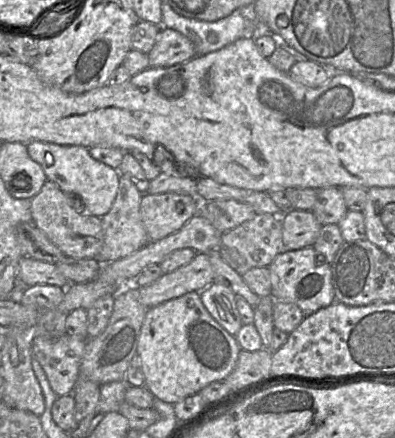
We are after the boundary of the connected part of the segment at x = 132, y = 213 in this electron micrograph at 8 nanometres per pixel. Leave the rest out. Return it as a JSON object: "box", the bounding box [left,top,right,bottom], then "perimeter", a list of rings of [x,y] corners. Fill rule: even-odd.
{"box":[96,175,149,264],"perimeter":[[[120,175],[115,200],[110,210],[101,217],[104,243],[96,257],[102,264],[122,259],[149,243],[148,236],[140,216],[142,193],[126,175]]]}

